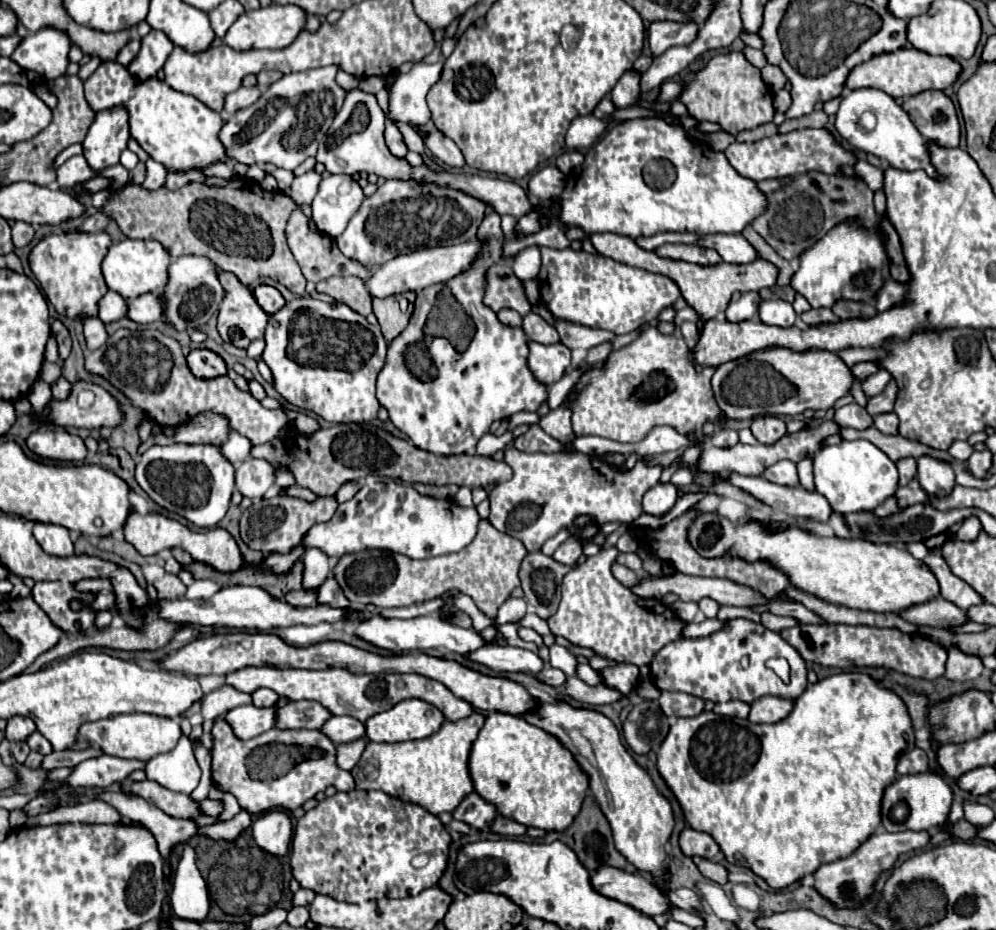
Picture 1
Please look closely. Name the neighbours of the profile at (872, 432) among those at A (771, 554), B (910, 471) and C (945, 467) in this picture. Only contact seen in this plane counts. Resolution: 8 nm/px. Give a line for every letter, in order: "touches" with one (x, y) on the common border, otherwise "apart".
A: apart
B: touches (906, 457)
C: touches (935, 456)

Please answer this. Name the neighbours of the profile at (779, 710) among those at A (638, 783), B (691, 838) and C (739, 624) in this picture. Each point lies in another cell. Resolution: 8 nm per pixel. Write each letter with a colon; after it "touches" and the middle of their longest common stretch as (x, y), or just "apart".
A: apart
B: apart
C: touches (773, 695)

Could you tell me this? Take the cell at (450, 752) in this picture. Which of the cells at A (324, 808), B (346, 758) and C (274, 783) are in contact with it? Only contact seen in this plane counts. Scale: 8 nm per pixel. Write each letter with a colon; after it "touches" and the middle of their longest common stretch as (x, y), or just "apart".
A: touches (399, 798)
B: touches (360, 755)
C: touches (353, 779)

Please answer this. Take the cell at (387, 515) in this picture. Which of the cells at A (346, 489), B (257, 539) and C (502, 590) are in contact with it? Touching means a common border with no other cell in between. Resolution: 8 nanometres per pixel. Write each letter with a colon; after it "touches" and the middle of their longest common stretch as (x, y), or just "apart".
A: touches (354, 495)
B: touches (318, 523)
C: touches (409, 556)

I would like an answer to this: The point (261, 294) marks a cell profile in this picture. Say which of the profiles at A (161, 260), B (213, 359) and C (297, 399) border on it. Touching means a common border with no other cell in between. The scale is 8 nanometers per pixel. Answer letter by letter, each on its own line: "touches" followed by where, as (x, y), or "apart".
A: apart
B: apart
C: touches (278, 309)

